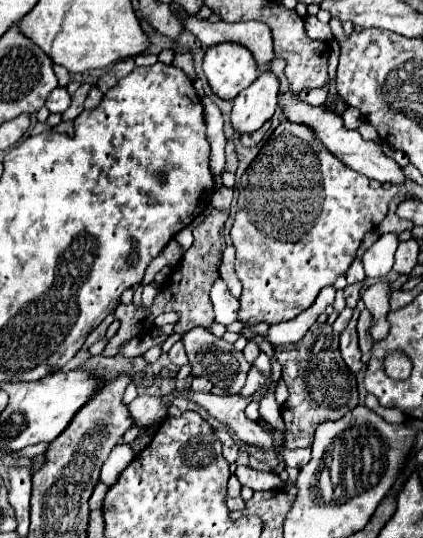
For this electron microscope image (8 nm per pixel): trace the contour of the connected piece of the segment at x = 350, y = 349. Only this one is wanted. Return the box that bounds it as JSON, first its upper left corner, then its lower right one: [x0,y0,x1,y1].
[339,314,363,374]

